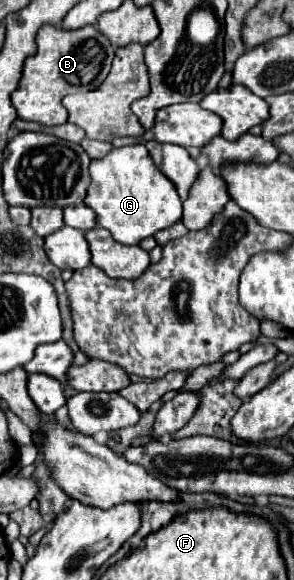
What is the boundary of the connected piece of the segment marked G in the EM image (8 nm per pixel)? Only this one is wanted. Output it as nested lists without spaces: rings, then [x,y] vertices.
[[[144,144],[112,148],[104,158],[92,160],[90,180],[84,204],[96,212],[96,224],[110,230],[120,244],[140,244],[142,238],[154,236],[182,218],[182,200],[174,184],[150,162]]]

